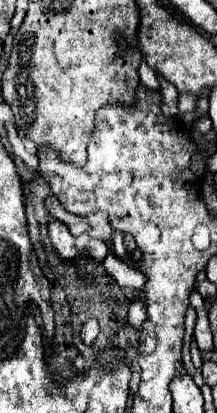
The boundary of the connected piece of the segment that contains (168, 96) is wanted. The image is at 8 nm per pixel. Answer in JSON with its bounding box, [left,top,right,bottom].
[160,79,178,117]

